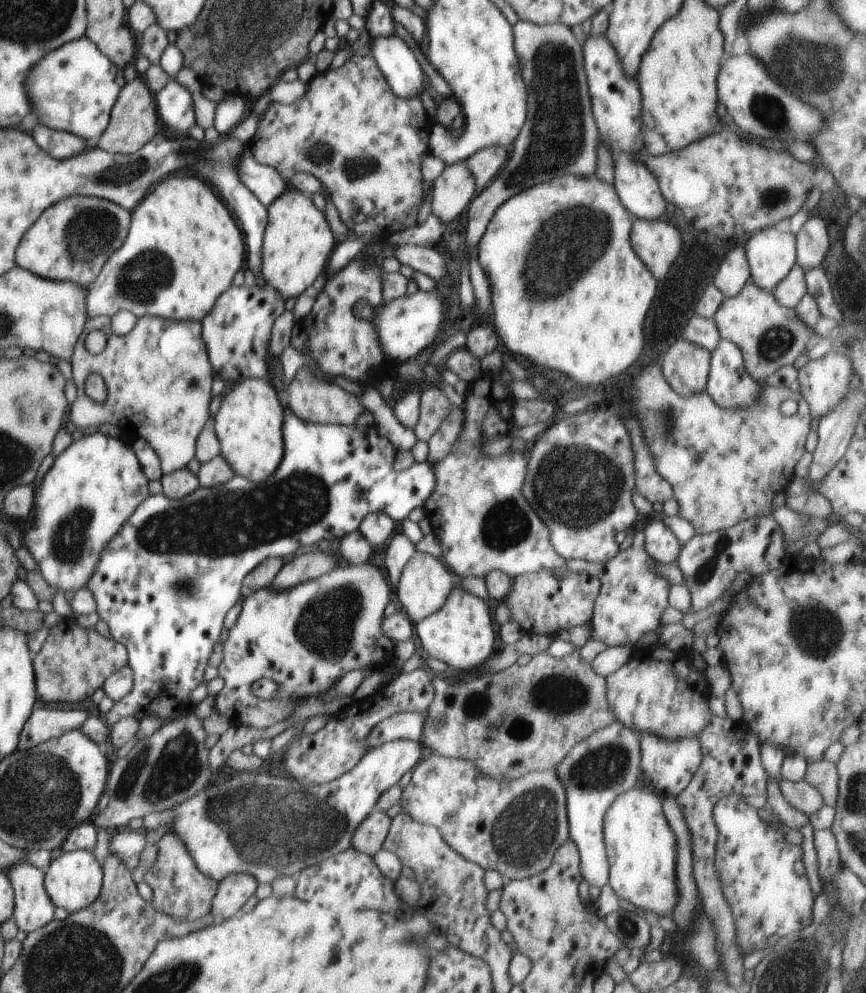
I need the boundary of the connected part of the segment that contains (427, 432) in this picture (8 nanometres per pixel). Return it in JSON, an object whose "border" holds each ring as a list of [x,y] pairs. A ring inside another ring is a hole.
{"border":[[[435,384],[424,389],[420,397],[420,419],[414,426],[413,431],[418,440],[428,442],[429,438],[436,432],[438,424],[449,415],[452,404]]]}

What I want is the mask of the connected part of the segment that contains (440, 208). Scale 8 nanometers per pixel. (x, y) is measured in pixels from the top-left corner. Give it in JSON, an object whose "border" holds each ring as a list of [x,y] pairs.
{"border":[[[466,160],[446,165],[433,185],[431,212],[446,226],[456,216],[462,216],[470,200],[477,194],[475,178]]]}

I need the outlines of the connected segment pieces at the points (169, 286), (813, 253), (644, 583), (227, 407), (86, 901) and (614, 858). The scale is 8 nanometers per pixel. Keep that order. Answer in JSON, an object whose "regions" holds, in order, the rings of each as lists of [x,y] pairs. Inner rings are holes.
{"regions":[[[[170,176],[170,178],[166,177],[164,180],[160,181],[131,212],[131,225],[122,246],[108,257],[105,265],[98,273],[96,280],[89,286],[86,299],[88,318],[98,315],[109,316],[111,318],[119,310],[129,310],[137,319],[145,316],[162,316],[162,318],[169,318],[177,321],[201,321],[206,314],[213,309],[216,299],[232,286],[234,274],[236,274],[238,270],[244,270],[245,268],[246,250],[243,233],[237,220],[234,222],[234,218],[232,218],[230,212],[230,208],[224,206],[224,202],[216,196],[216,192],[214,192],[204,180],[200,180],[200,178],[196,178],[196,176]]],[[[821,216],[810,217],[795,235],[796,260],[805,272],[816,268],[828,252],[830,222]]],[[[637,532],[632,545],[616,553],[609,561],[593,568],[601,582],[593,604],[593,636],[606,646],[624,646],[636,642],[643,634],[658,628],[660,617],[669,606],[670,583],[656,572],[657,562],[645,551],[645,536]]],[[[247,378],[222,393],[213,427],[219,440],[221,455],[236,475],[260,482],[275,473],[284,452],[284,417],[283,406],[267,378]]],[[[78,849],[62,852],[61,856],[50,861],[44,873],[43,885],[53,905],[64,908],[70,914],[86,909],[100,896],[103,885],[103,866],[100,866],[91,850]]],[[[632,787],[620,793],[608,807],[603,820],[605,849],[609,864],[609,883],[620,901],[628,902],[634,907],[644,908],[650,918],[669,915],[679,900],[677,886],[677,842],[667,818],[664,816],[661,795],[646,788]]]]}

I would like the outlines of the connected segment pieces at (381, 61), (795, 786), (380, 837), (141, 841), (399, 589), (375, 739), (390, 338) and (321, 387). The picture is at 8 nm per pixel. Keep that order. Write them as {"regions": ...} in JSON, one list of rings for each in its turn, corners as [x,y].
{"regions":[[[[372,37],[371,55],[388,81],[392,92],[400,98],[418,97],[425,90],[424,70],[410,46],[402,37]]],[[[805,778],[798,782],[782,779],[780,790],[791,807],[797,808],[809,817],[823,806],[823,796]]],[[[372,810],[354,829],[351,846],[373,857],[381,848],[389,833],[391,818],[385,812]]],[[[127,827],[109,831],[109,854],[116,855],[132,871],[139,867],[142,849],[147,845],[146,830],[129,830]]],[[[415,550],[400,573],[395,592],[402,608],[407,611],[409,619],[416,624],[438,612],[445,605],[456,579],[442,560]]],[[[403,711],[385,718],[367,736],[367,748],[374,749],[396,739],[421,742],[426,717],[426,712]]],[[[419,290],[413,296],[401,296],[387,301],[384,309],[370,308],[368,320],[375,323],[375,329],[379,338],[382,352],[394,365],[404,363],[406,360],[416,357],[419,352],[430,346],[436,337],[436,332],[444,324],[444,306],[436,290],[423,292]]],[[[306,367],[299,368],[290,382],[288,390],[288,404],[292,413],[303,421],[323,425],[354,425],[356,419],[365,408],[356,395],[342,389],[332,381],[326,381],[314,375]]]]}

